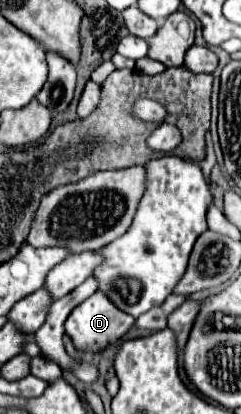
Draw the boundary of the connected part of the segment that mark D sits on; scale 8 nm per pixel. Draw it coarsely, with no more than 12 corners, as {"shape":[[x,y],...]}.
{"shape":[[101,291],[77,305],[65,333],[81,351],[103,351],[135,319]]}

